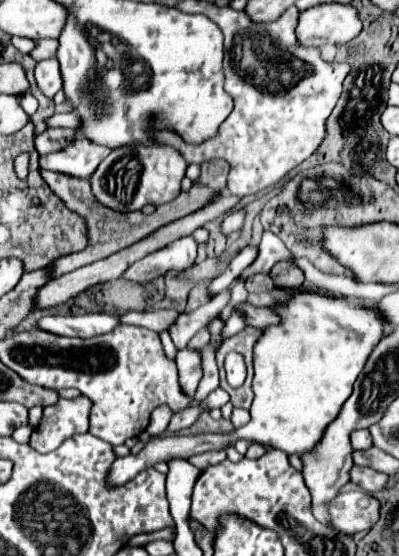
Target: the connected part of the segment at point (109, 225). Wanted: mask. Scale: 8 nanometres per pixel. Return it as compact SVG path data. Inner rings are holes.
M42 170L42 178L46 180L46 184L50 186L50 190L66 204L68 210L80 214L84 220L86 220L86 226L88 226L88 246L84 250L80 250L78 254L68 254L56 262L50 262L46 266L50 278L56 278L60 274L68 274L76 268L82 268L82 266L88 266L96 260L102 260L118 250L124 248L124 214L118 214L102 204L96 202L96 198L92 196L92 190L90 190L90 180L80 180L80 178L72 178L72 176L66 176L66 174L56 174L56 172L46 172Z

